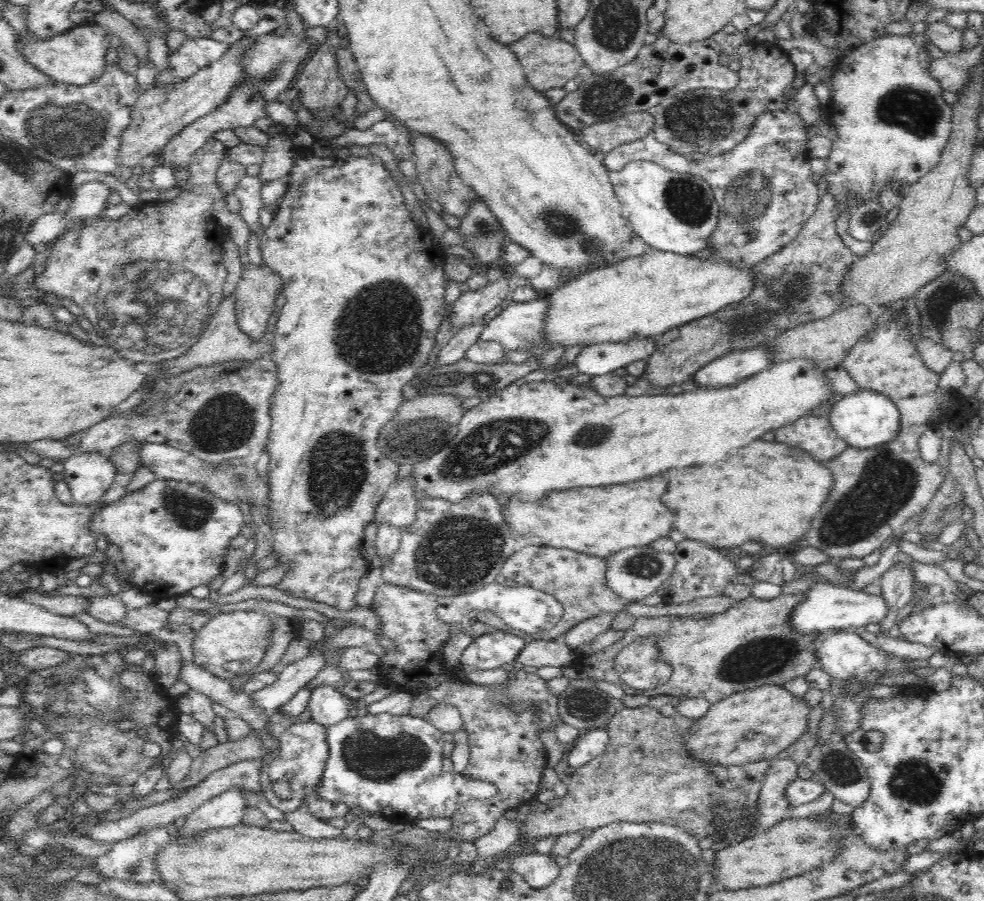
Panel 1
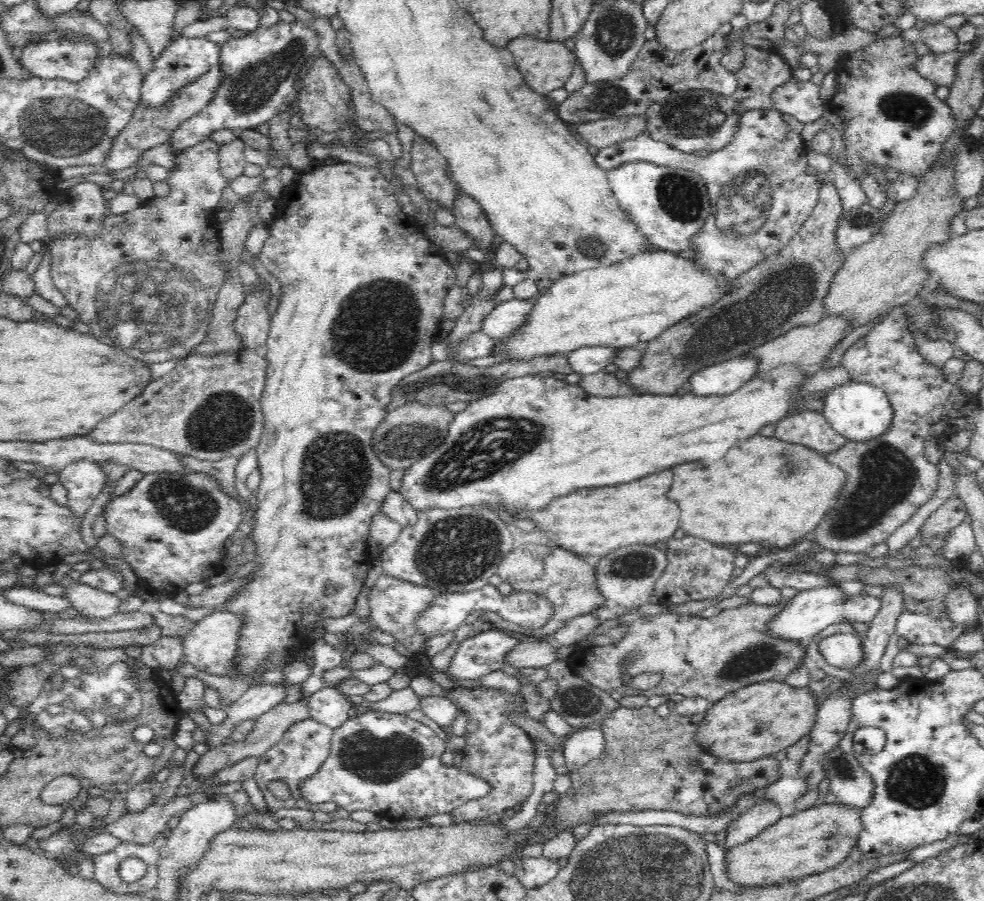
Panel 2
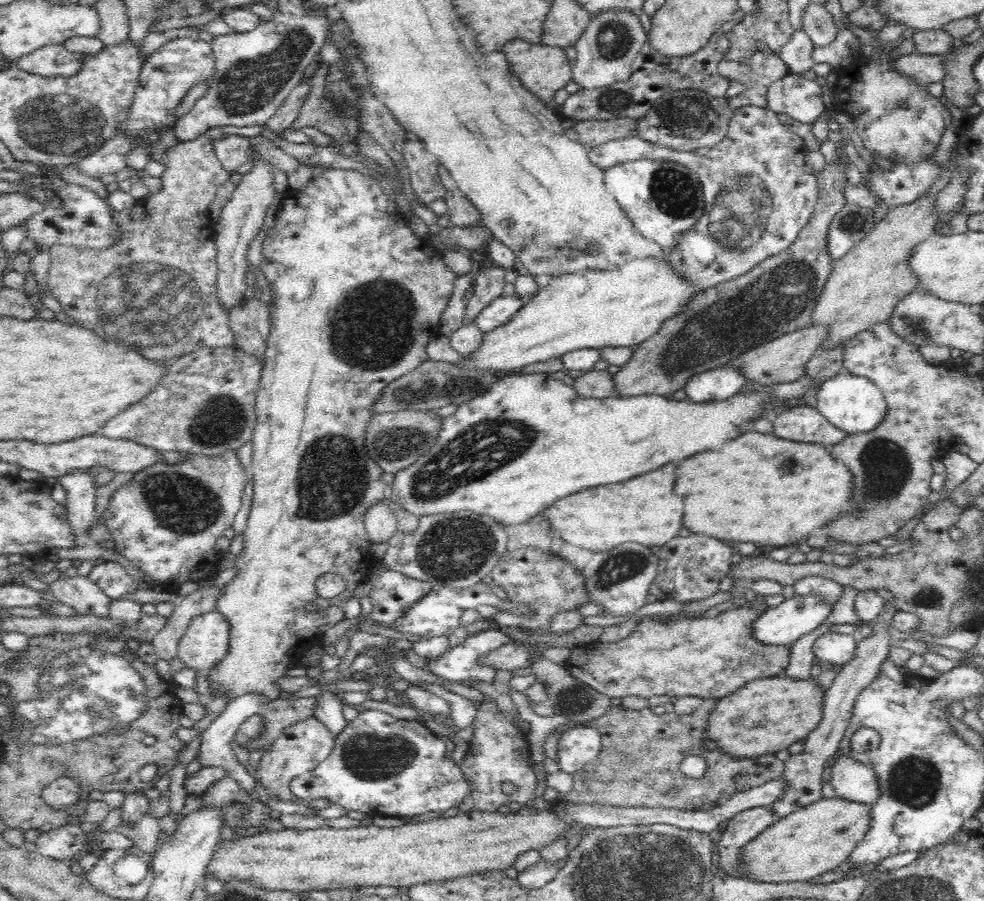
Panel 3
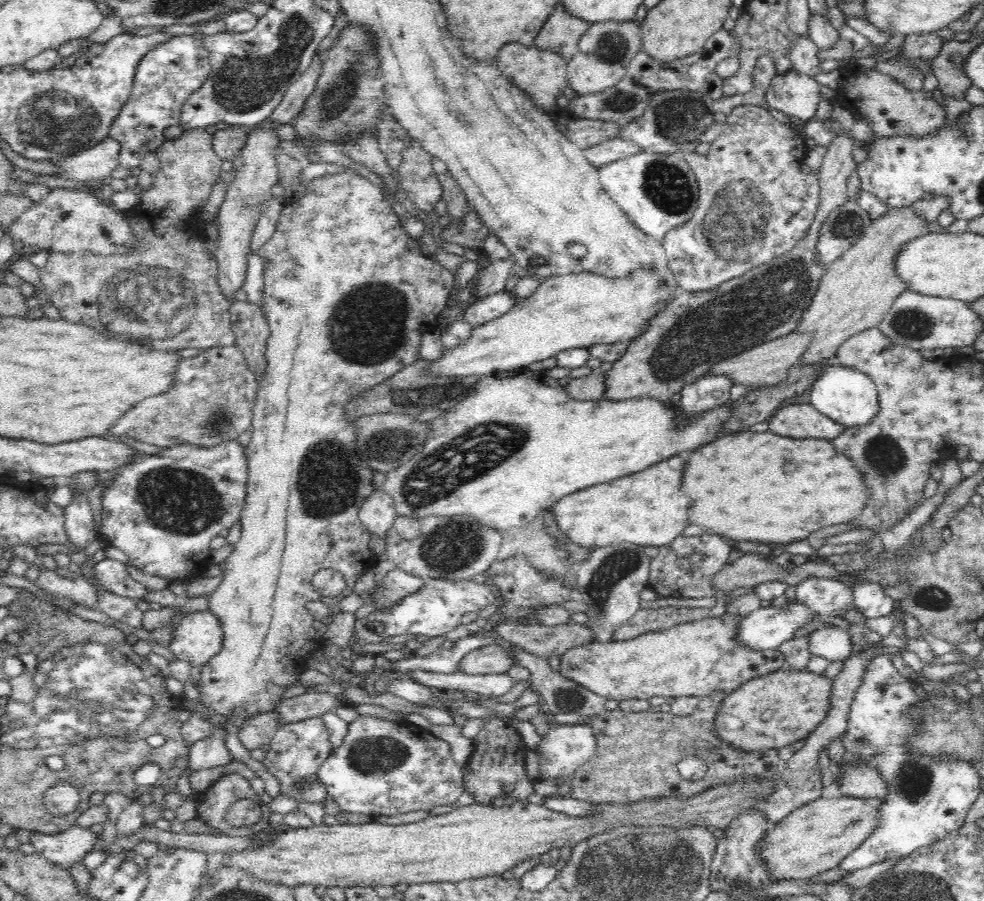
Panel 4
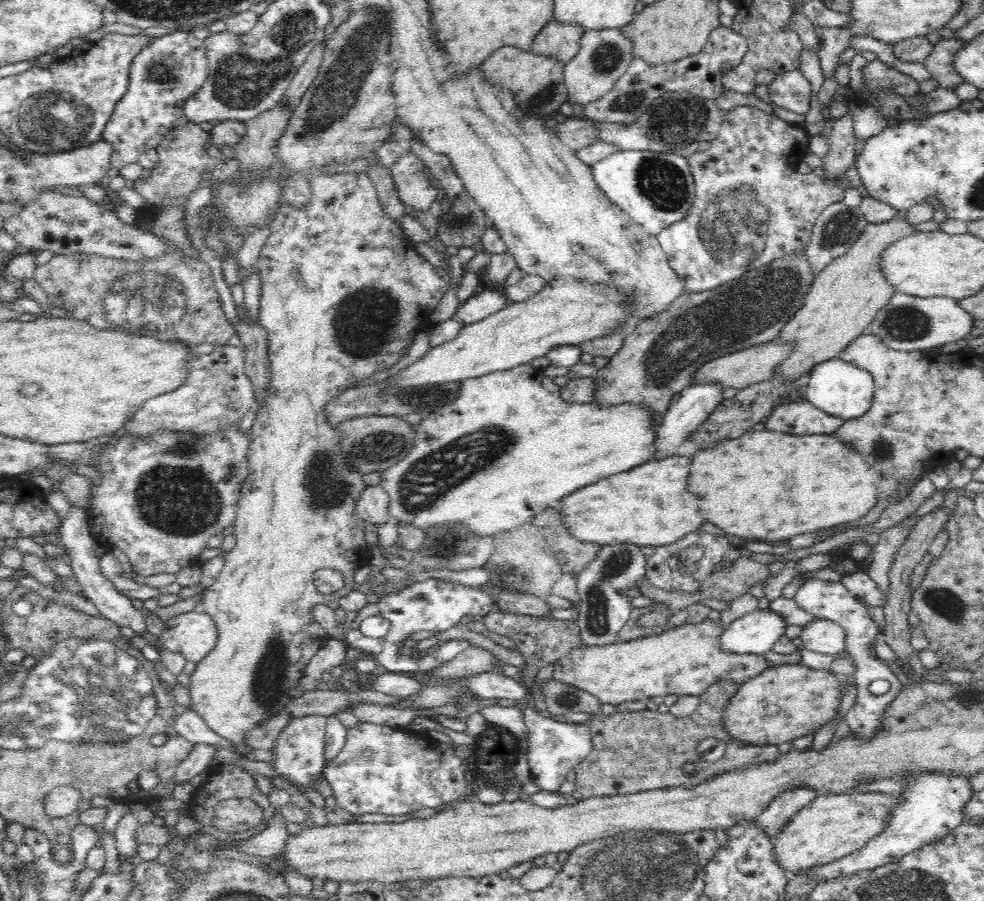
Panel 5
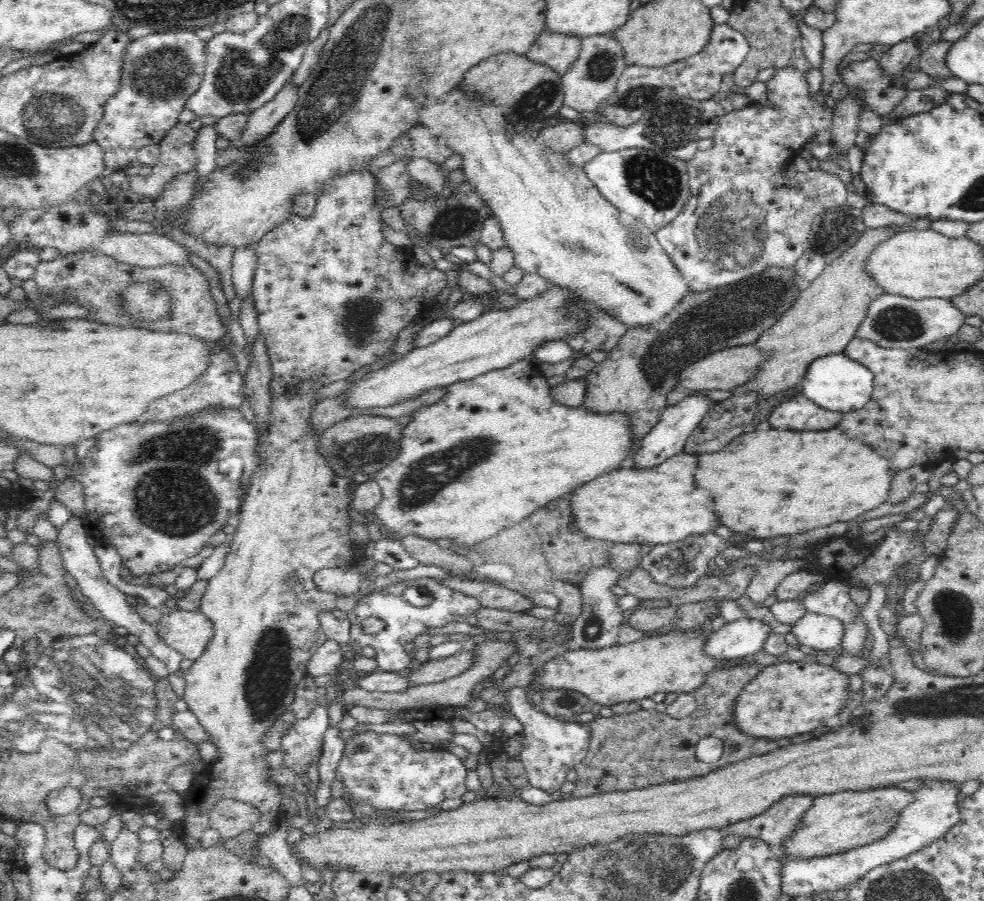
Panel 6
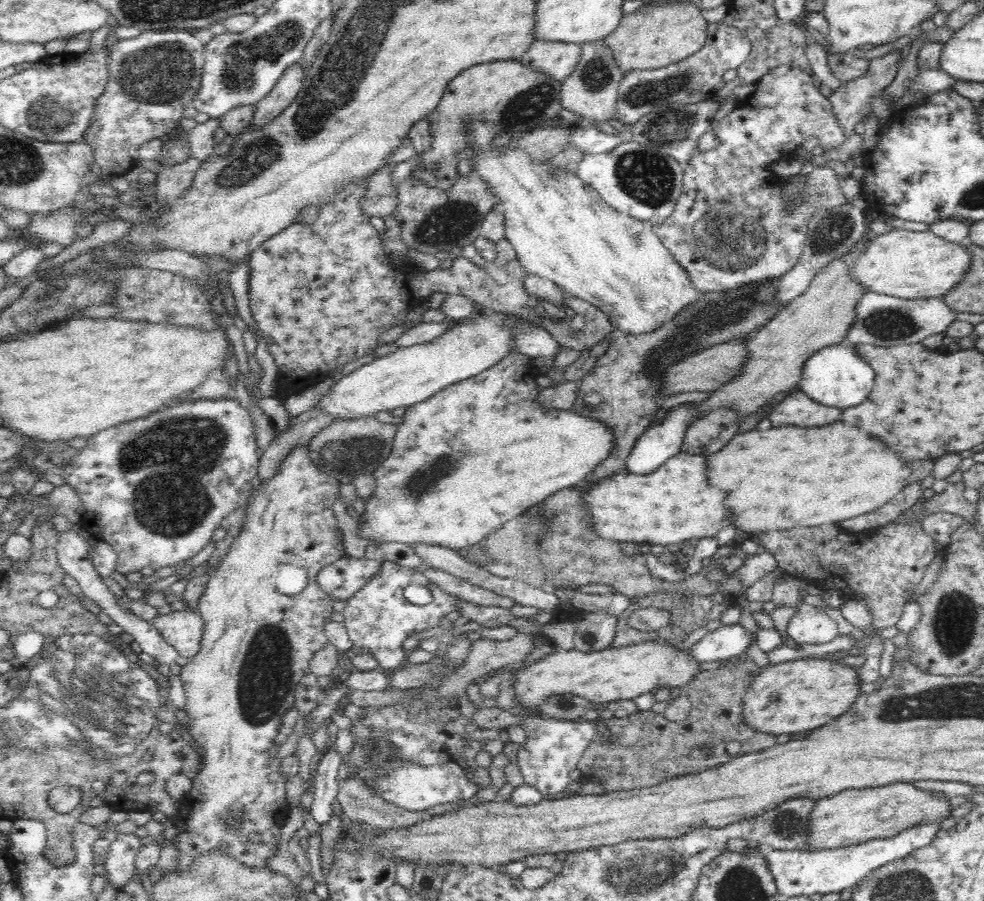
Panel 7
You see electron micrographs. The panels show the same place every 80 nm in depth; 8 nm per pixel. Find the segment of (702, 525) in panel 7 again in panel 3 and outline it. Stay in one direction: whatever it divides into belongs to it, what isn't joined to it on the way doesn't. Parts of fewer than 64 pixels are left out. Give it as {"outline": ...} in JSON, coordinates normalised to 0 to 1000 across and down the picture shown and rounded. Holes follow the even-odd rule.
{"outline":[[[679,513],[671,522],[650,526],[638,535],[605,539],[568,553],[547,575],[557,577],[561,590],[568,592],[571,599],[604,614],[632,603],[673,606],[689,595],[695,575],[695,553],[685,548],[685,535],[687,515]]]}

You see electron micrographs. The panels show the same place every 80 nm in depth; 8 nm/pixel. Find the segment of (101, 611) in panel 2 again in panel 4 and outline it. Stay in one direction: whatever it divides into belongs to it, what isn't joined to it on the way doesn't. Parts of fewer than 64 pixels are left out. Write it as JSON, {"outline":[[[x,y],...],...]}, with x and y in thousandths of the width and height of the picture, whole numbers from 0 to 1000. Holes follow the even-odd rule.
{"outline":[[[45,627],[41,633],[40,640],[36,644],[36,648],[61,664],[71,664],[90,676],[96,676],[100,670],[98,651],[84,639],[71,643],[59,638],[53,632],[47,630]]]}

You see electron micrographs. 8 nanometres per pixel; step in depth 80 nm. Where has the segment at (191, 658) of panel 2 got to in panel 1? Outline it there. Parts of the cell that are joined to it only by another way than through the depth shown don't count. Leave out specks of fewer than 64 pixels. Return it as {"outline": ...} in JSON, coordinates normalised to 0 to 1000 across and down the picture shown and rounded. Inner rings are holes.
{"outline":[[[237,678],[222,680],[201,701],[196,713],[197,738],[215,747],[224,754],[236,754],[251,748],[268,729],[270,719],[274,717],[278,687],[264,678]]]}

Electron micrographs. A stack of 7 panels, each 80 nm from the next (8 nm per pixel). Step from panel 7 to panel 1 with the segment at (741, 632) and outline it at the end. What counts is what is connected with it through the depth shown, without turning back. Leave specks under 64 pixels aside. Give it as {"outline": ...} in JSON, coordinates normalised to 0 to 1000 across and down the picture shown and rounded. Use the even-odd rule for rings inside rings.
{"outline":[[[826,646],[818,656],[816,667],[809,671],[801,683],[802,695],[813,704],[825,701],[837,703],[838,700],[870,699],[882,693],[894,693],[901,680],[901,670],[892,660],[886,660],[876,655],[870,656],[863,651],[851,650],[845,647]]]}

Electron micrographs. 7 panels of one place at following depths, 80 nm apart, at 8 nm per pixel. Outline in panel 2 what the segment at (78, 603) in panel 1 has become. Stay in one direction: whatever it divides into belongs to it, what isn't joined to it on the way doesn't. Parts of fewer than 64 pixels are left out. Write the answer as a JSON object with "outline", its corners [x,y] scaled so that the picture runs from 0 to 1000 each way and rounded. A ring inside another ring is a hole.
{"outline":[[[8,651],[2,658],[3,663],[12,670],[19,670],[35,677],[60,680],[72,674],[72,670],[66,664],[49,660],[39,653]]]}

